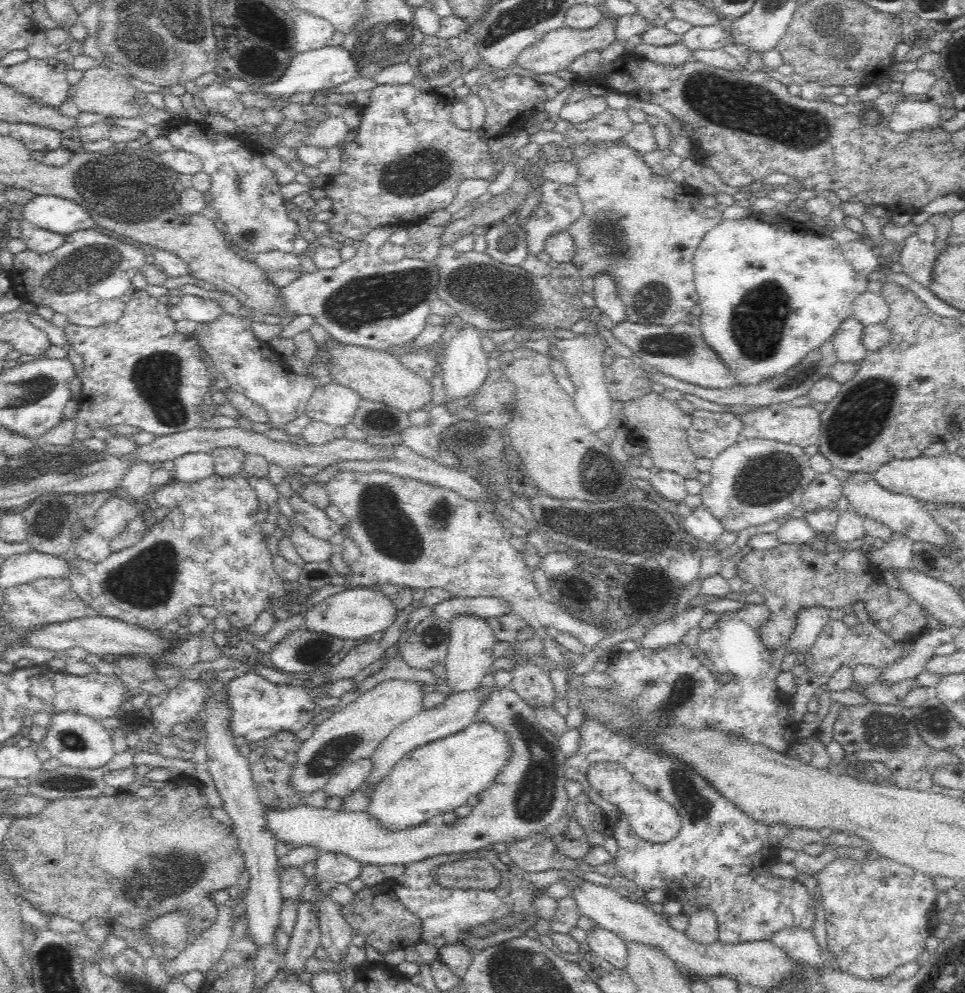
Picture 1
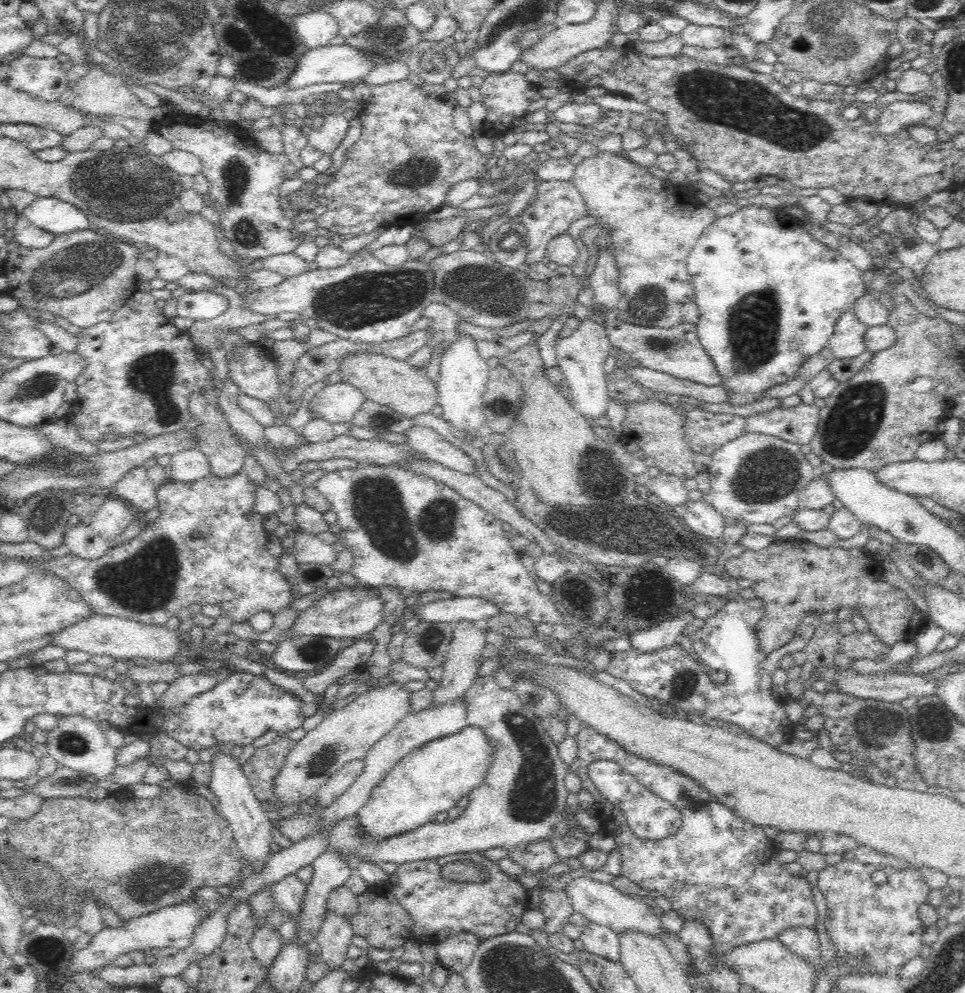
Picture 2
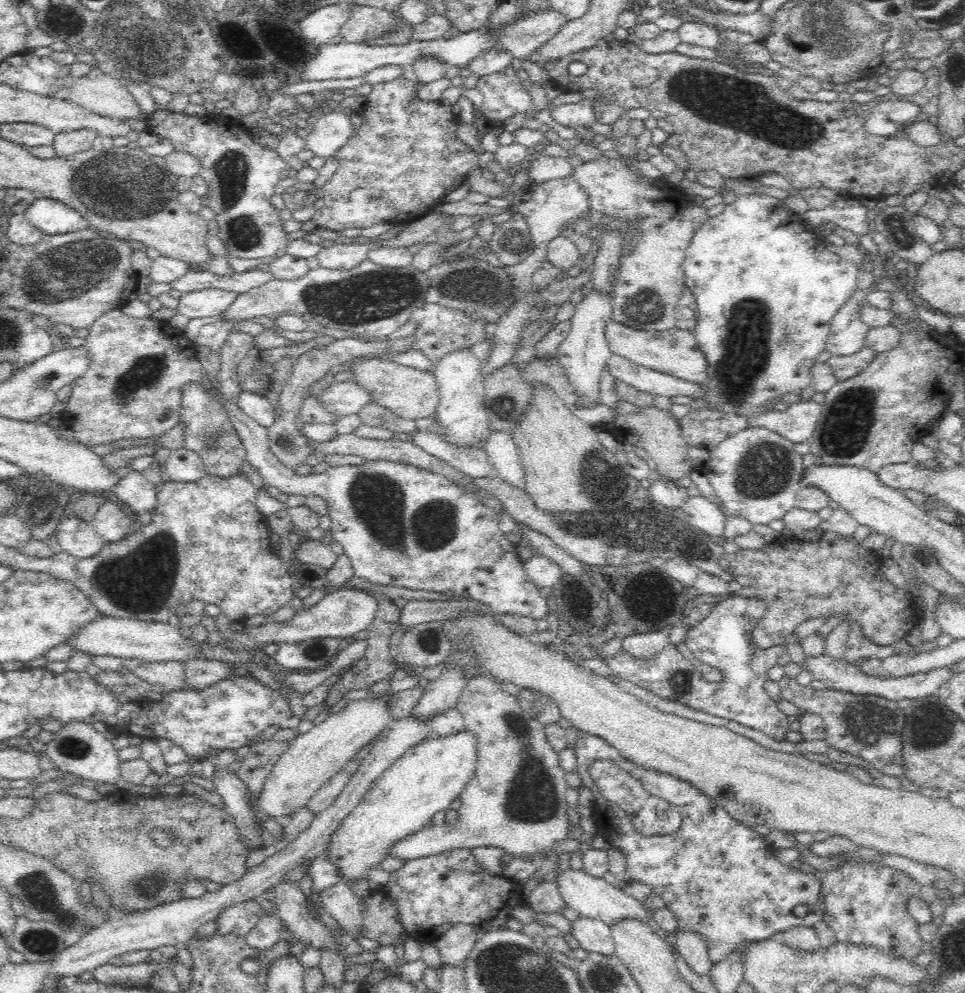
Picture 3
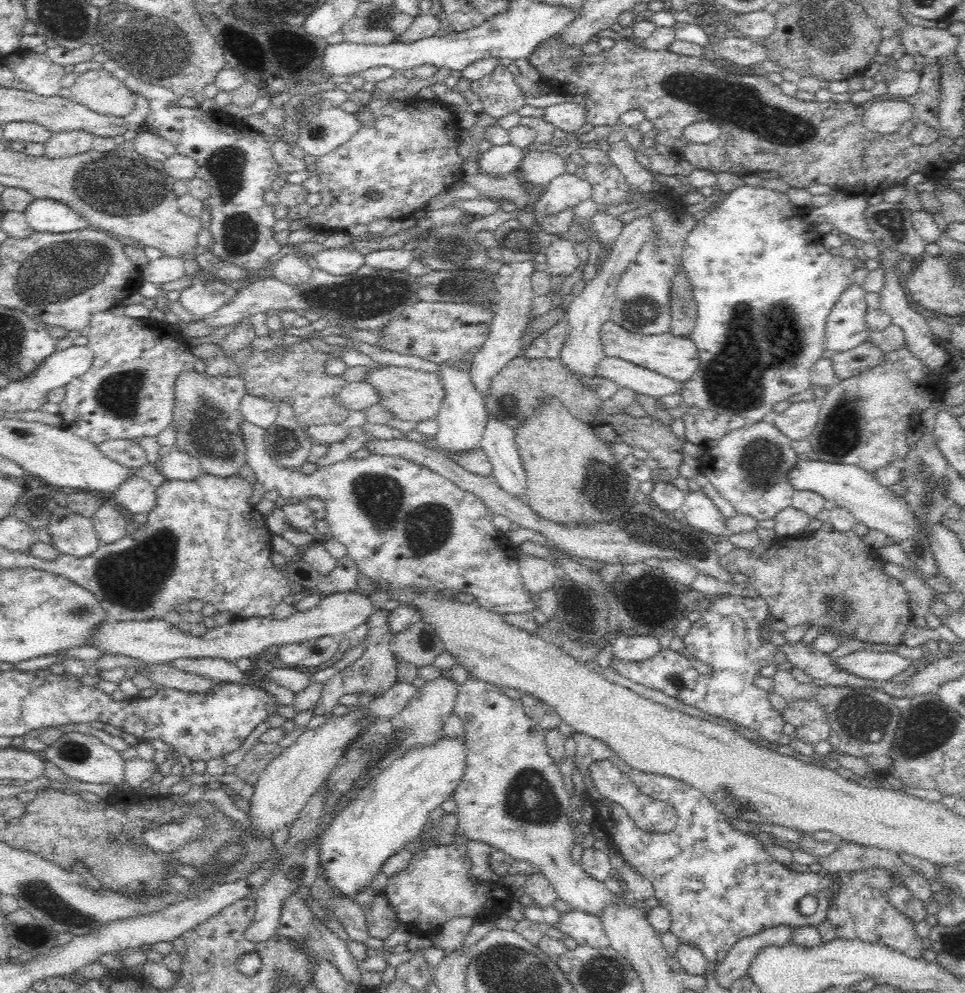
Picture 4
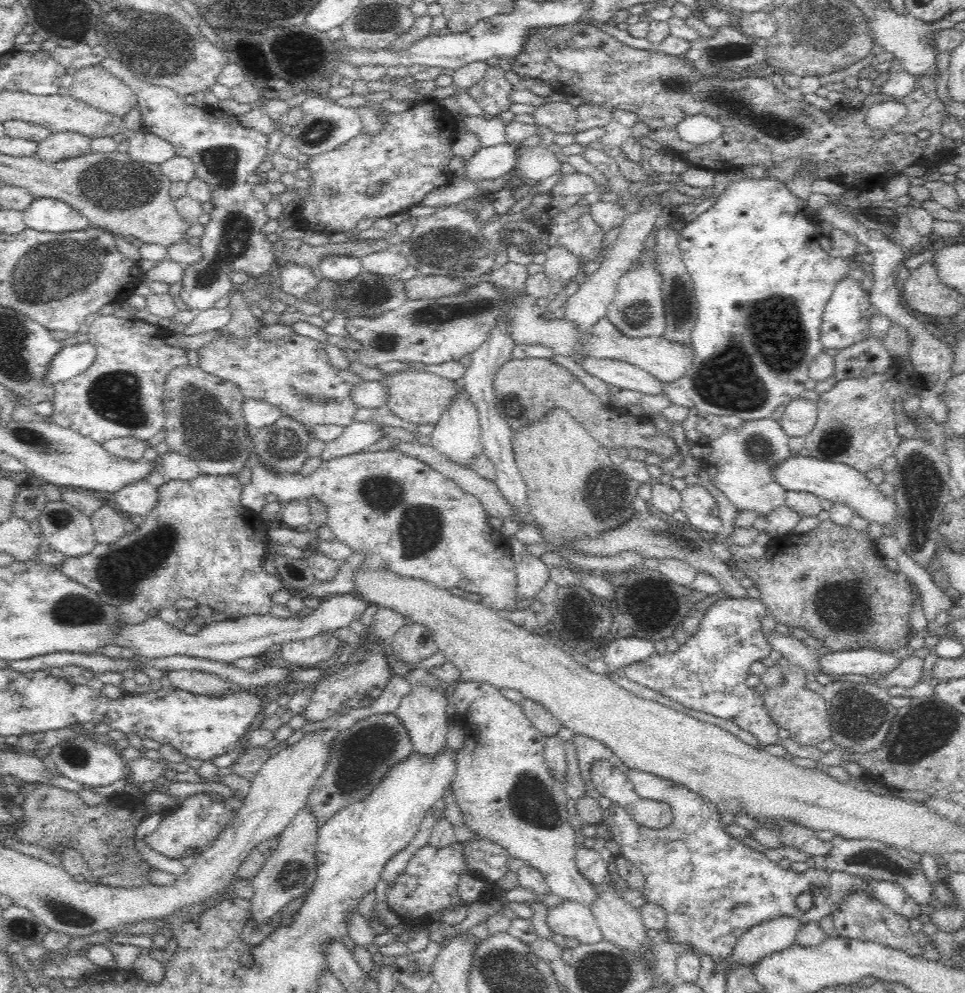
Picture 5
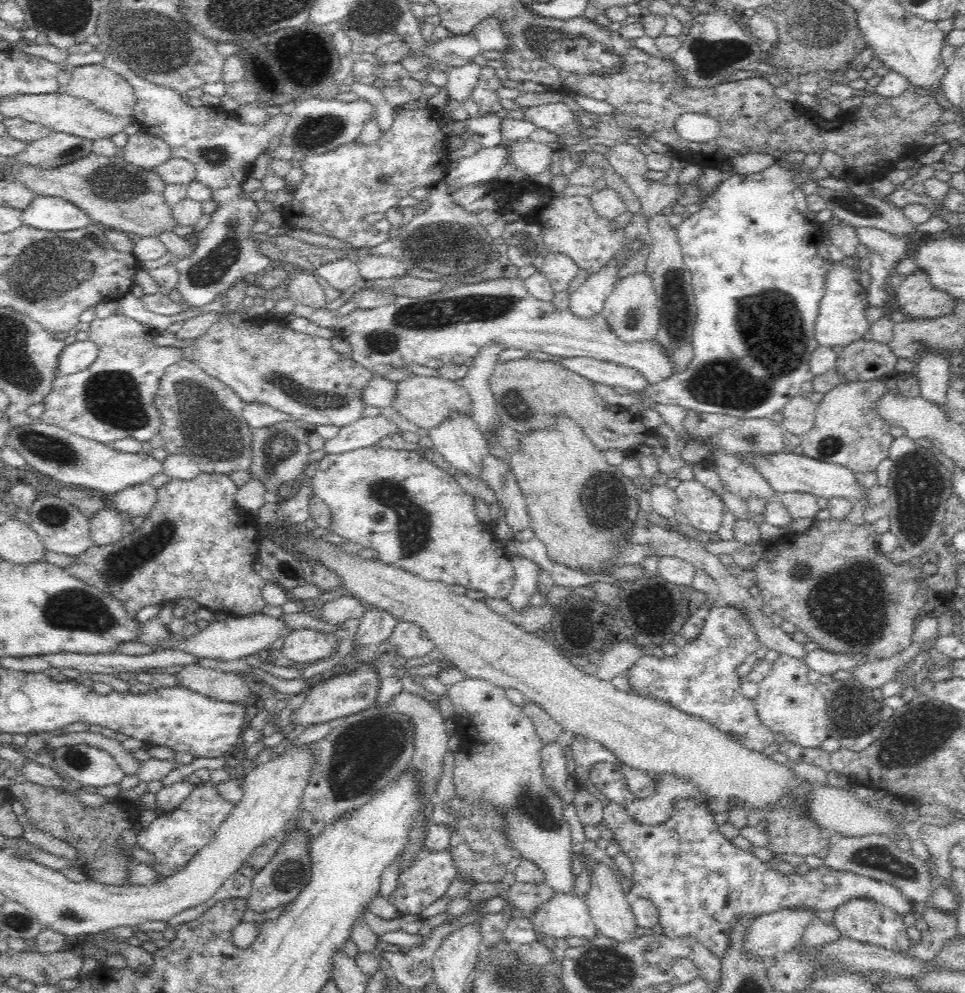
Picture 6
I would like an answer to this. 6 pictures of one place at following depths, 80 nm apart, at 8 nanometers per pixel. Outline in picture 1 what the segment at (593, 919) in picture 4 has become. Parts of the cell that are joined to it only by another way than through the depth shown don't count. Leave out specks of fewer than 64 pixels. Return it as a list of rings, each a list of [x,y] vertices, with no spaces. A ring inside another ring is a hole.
[[[601,927],[588,931],[586,942],[591,953],[609,962],[614,968],[625,971],[628,966],[628,946],[616,934]]]

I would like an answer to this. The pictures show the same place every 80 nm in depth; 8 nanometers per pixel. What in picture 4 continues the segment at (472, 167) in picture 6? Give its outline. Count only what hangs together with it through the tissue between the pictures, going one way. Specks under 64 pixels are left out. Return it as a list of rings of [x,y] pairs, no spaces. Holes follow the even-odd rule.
[[[513,144],[483,147],[480,168],[489,175],[505,176],[509,172],[519,170],[525,151]]]

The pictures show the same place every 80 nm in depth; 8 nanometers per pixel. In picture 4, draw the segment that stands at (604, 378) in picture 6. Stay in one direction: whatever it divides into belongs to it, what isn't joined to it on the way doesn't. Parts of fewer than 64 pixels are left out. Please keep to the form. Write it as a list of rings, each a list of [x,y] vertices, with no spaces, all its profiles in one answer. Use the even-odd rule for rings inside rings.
[[[608,357],[598,365],[598,377],[606,377],[622,388],[630,388],[638,395],[662,398],[682,394],[684,383],[655,371],[615,357]]]

